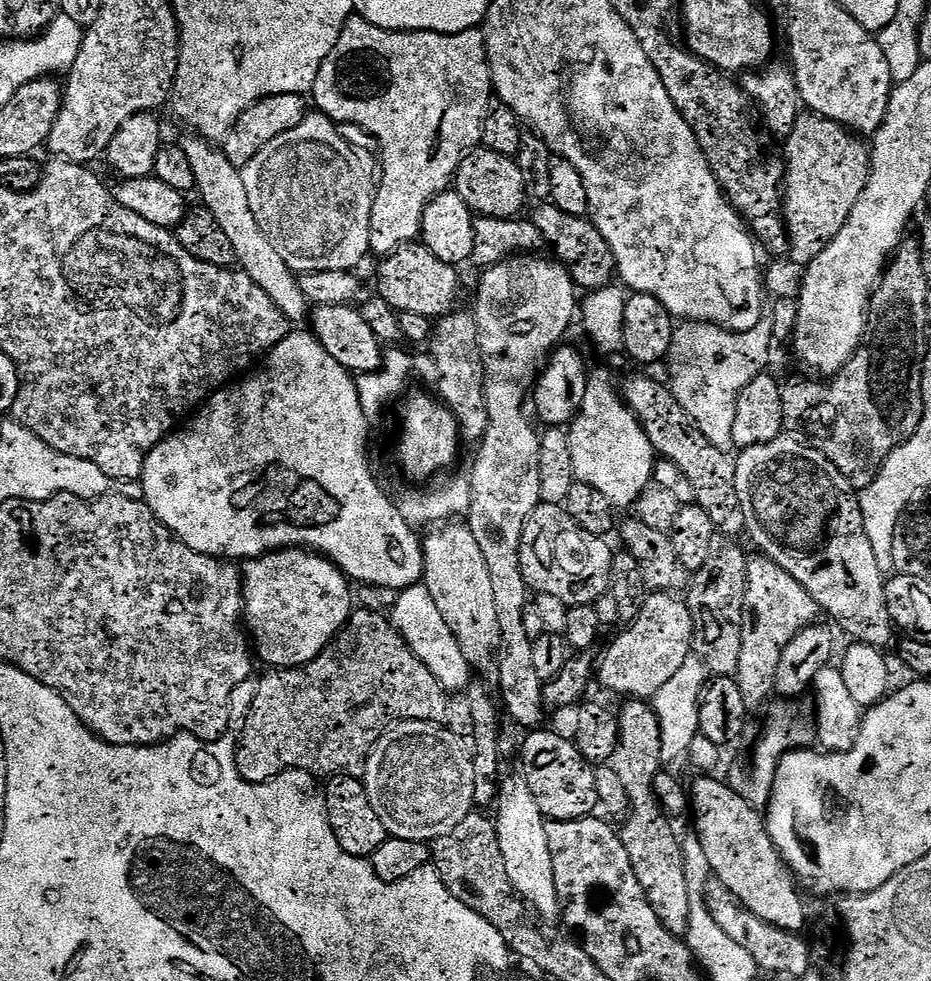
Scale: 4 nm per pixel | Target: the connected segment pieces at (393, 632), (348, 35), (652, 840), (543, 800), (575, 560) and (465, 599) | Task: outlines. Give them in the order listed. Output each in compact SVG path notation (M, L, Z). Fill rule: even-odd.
M353 611L336 639L324 647L318 658L300 668L278 668L265 673L252 696L236 745L236 769L251 784L265 784L293 770L300 774L317 772L328 778L352 770L355 764L363 765L381 736L401 720L444 722L448 719L449 693L416 657L414 650L410 650L391 619L376 612Z
M353 14L348 17L346 26L336 43L336 49L332 51L332 55L328 56L326 62L321 66L310 96L314 101L315 107L317 104L320 107L317 109L323 115L329 116L340 126L353 124L356 128L365 128L380 143L380 148L384 151L384 160L382 156L382 179L379 181L376 201L372 207L371 246L371 251L373 253L377 252L377 257L383 258L395 252L397 248L413 243L420 236L420 227L426 214L426 206L439 192L449 191L450 185L455 181L458 166L464 161L465 156L484 139L484 121L487 120L489 111L494 104L494 89L492 87L492 71L488 65L488 51L486 50L483 31L480 28L471 28L458 34L391 32L366 22L358 14Z
M632 698L625 704L628 705L618 712L620 737L616 753L610 761L630 800L629 818L619 829L619 834L630 854L634 872L638 874L638 882L642 882L650 906L654 906L654 914L658 914L668 932L673 932L680 938L688 931L694 901L692 892L688 889L688 868L684 865L680 840L672 829L673 821L662 814L660 799L654 790L656 776L662 771L664 764L663 734L655 707L647 699Z
M532 730L524 740L524 772L522 779L530 786L538 810L548 820L582 820L590 816L599 802L595 771L571 739L556 732Z
M541 502L530 514L522 534L522 574L533 593L553 595L569 606L595 605L613 587L614 548L608 543L605 537L582 530L567 507Z
M467 523L452 524L441 532L432 532L423 537L424 545L424 579L434 602L438 602L438 610L442 610L442 618L456 636L462 646L462 654L466 662L480 674L497 667L498 653L501 651L500 623L498 622L498 605L494 602L494 582L490 578L490 566L486 566L486 557L482 554L482 546L478 544L476 533Z

